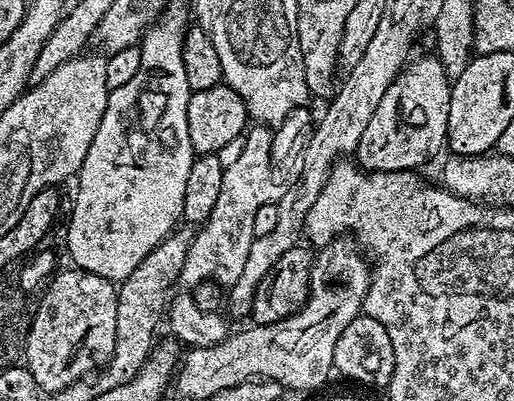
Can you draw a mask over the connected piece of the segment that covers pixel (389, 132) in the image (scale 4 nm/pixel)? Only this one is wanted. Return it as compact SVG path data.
M431 56L409 60L382 95L378 111L374 111L370 123L366 123L364 138L354 153L361 169L374 173L415 170L420 167L416 165L434 156L440 148L445 148L452 87L439 56Z

